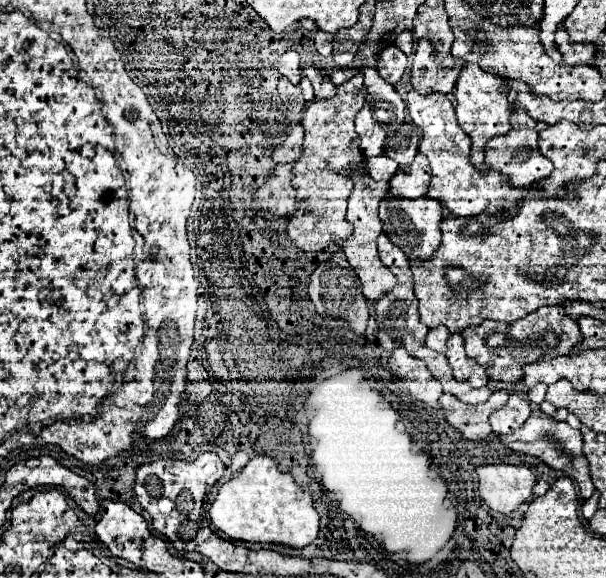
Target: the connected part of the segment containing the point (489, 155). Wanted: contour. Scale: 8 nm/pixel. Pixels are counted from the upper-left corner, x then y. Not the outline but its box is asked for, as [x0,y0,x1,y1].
[486,129,554,187]

